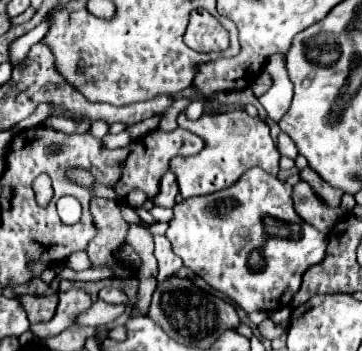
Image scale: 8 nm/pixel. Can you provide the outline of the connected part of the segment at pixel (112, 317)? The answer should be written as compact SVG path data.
M97 300L89 312L85 312L81 318L79 318L79 324L81 326L111 326L121 314L125 314L127 306L125 304L105 304L103 300Z

